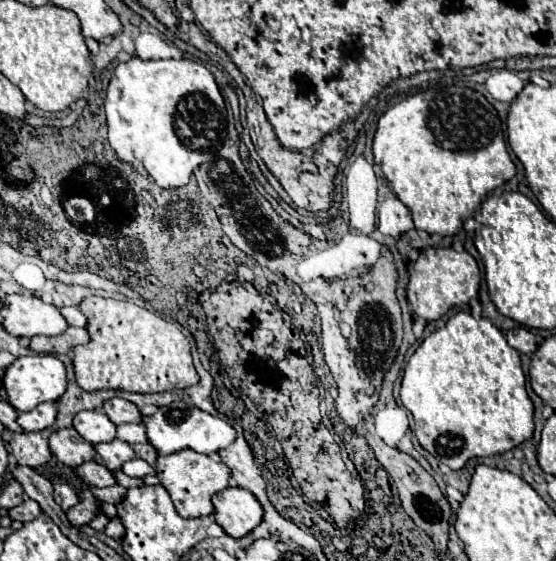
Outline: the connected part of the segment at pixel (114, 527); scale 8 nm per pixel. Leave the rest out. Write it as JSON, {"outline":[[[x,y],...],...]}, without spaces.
{"outline":[[[112,518],[112,520],[108,522],[108,526],[106,526],[104,532],[106,532],[108,536],[112,536],[114,540],[122,540],[122,536],[124,536],[124,526],[122,526],[120,518]]]}

